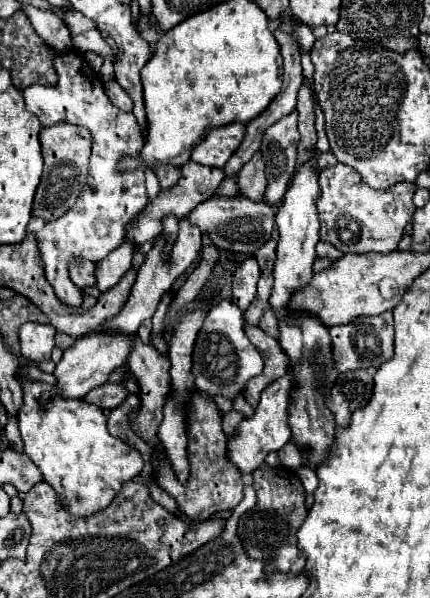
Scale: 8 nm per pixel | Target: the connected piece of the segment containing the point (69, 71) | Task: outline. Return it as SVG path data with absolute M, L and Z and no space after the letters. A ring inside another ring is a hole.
M69 49L65 53L55 51L53 65L59 75L57 85L55 87L29 85L23 91L27 111L37 115L43 127L49 127L55 123L73 123L89 129L93 137L93 147L91 147L87 183L79 193L79 199L63 217L59 217L57 221L45 223L45 227L39 229L35 237L37 237L37 247L43 261L45 279L51 283L55 295L63 303L77 307L81 305L83 295L69 279L69 265L75 259L91 259L89 255L95 255L95 261L105 259L113 249L117 249L123 243L127 225L147 205L143 163L133 171L117 169L123 157L139 155L143 147L143 135L139 131L139 125L135 123L135 115L119 111L109 101L99 75L89 69L81 53L77 53L75 49Z

